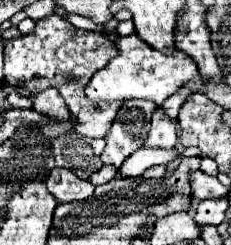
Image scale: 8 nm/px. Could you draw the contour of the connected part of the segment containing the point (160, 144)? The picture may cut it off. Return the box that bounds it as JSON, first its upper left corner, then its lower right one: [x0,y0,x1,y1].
[143,108,177,148]

